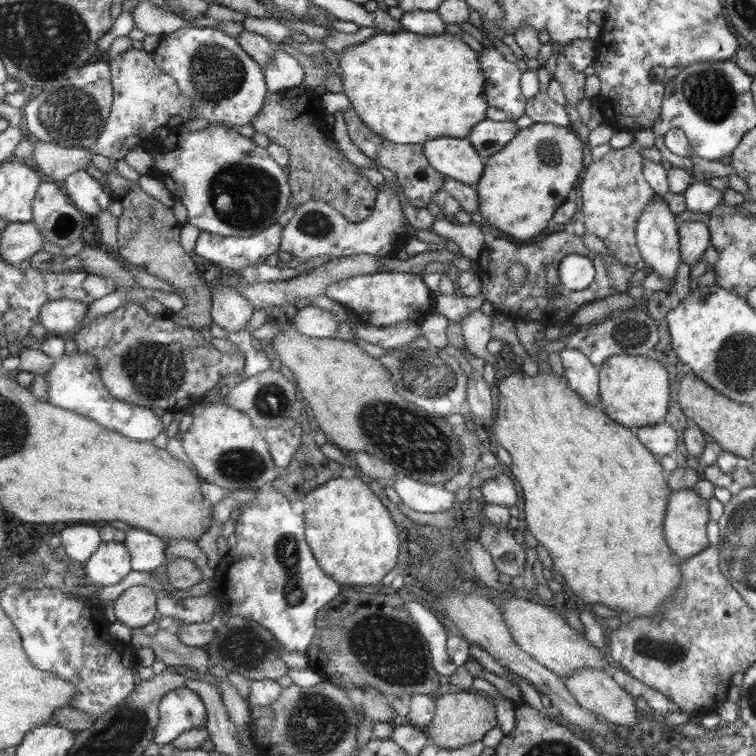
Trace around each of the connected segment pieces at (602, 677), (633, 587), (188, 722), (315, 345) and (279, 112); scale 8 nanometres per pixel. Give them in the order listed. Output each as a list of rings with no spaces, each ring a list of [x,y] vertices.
[[[578,669],[573,676],[568,676],[563,680],[565,680],[566,687],[570,689],[570,693],[574,696],[577,704],[590,710],[603,722],[611,722],[611,724],[617,724],[617,726],[633,726],[637,722],[639,712],[635,709],[634,698],[629,696],[622,688],[619,688],[612,676],[605,674],[605,669]]]
[[[517,358],[511,362],[514,369],[510,375],[497,380],[493,424],[489,432],[494,445],[505,448],[510,454],[509,470],[511,470],[513,478],[519,482],[523,493],[525,514],[523,518],[526,522],[526,528],[529,528],[529,532],[539,540],[541,547],[553,556],[553,568],[562,574],[565,584],[574,592],[575,600],[582,608],[588,608],[596,602],[616,610],[618,613],[628,612],[631,616],[635,614],[635,617],[649,617],[649,614],[657,614],[658,608],[666,601],[669,594],[672,595],[672,592],[678,587],[679,581],[681,581],[679,564],[674,560],[669,546],[663,544],[663,512],[666,512],[663,506],[668,503],[667,486],[665,486],[665,480],[663,480],[664,470],[661,470],[661,466],[649,454],[649,450],[642,444],[642,441],[638,440],[632,428],[624,427],[612,421],[599,406],[591,408],[590,405],[587,405],[569,387],[565,377],[557,376],[553,372],[548,375],[541,375],[537,372],[534,376],[528,376],[523,373]]]
[[[177,687],[166,692],[158,704],[158,723],[154,728],[153,743],[171,743],[183,732],[201,729],[206,724],[207,711],[197,692]]]
[[[278,323],[279,334],[265,343],[267,348],[275,352],[280,364],[292,372],[295,384],[298,384],[301,398],[305,399],[317,426],[324,432],[329,444],[347,452],[367,452],[375,454],[377,458],[389,464],[427,464],[427,466],[393,466],[395,472],[403,476],[411,476],[424,483],[445,483],[460,472],[459,446],[453,426],[449,425],[445,417],[431,415],[425,411],[403,401],[395,389],[390,373],[385,365],[362,351],[356,343],[338,338],[309,338],[295,330],[290,323]]]
[[[300,86],[287,91],[267,91],[250,125],[254,132],[264,134],[270,142],[282,146],[289,154],[286,167],[293,193],[289,206],[297,207],[309,199],[321,199],[342,213],[348,221],[358,223],[374,210],[377,188],[371,186],[339,150],[329,149],[323,143],[324,135],[331,133],[331,130],[323,122],[326,113],[320,107],[319,97]]]

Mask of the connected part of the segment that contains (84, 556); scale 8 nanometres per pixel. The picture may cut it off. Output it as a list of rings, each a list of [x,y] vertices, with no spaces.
[[[92,524],[69,526],[61,535],[67,560],[77,563],[84,563],[102,542],[98,530]]]

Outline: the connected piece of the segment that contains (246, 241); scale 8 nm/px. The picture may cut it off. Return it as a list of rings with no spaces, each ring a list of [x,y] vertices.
[[[272,224],[248,237],[219,236],[199,231],[194,252],[220,269],[239,272],[241,268],[263,264],[267,256],[278,252],[281,240],[282,226],[279,224]]]

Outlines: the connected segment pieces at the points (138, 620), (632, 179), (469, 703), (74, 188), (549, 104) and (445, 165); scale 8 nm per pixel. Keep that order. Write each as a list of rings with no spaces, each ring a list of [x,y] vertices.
[[[130,586],[112,602],[108,618],[122,622],[129,628],[142,628],[157,614],[155,595],[151,587]]]
[[[635,146],[610,148],[599,160],[590,163],[585,169],[579,190],[584,230],[600,238],[617,262],[634,266],[641,261],[635,236],[637,220],[655,193],[643,178],[641,158]]]
[[[463,690],[439,694],[434,699],[436,711],[427,725],[427,737],[430,743],[439,746],[439,748],[445,748],[445,750],[461,749],[467,744],[481,741],[488,731],[495,728],[493,701],[485,694],[473,690]]]
[[[78,170],[64,180],[66,194],[86,217],[107,209],[113,198],[103,191],[99,181],[84,170]]]
[[[537,93],[527,99],[526,113],[533,123],[549,123],[560,127],[570,126],[564,105],[552,101],[546,93]]]
[[[440,136],[422,144],[429,166],[442,176],[475,186],[483,170],[481,158],[467,138]]]

